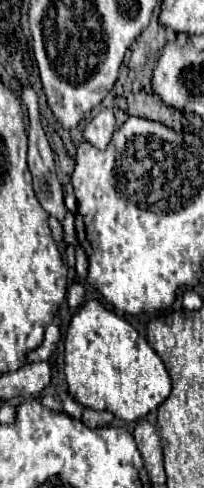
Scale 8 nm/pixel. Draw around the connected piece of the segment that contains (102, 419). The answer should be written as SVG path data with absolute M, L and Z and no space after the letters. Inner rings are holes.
M86 408L84 410L84 416L82 416L82 422L90 428L100 428L100 426L106 426L108 422L112 422L114 416L110 412L96 412L96 410L90 410Z

